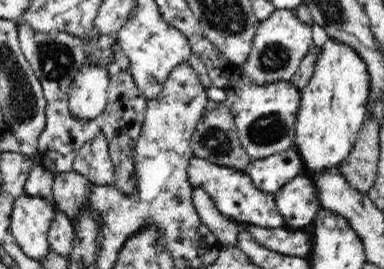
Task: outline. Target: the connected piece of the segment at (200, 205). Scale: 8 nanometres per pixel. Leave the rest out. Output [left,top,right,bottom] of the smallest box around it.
[193,187,244,246]

